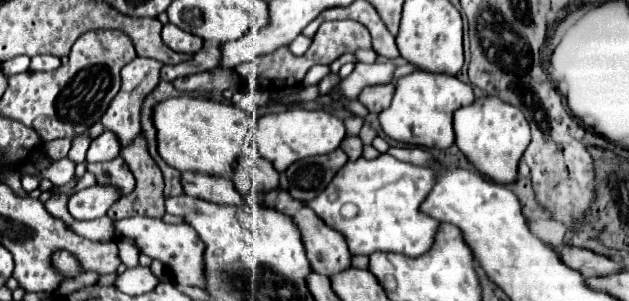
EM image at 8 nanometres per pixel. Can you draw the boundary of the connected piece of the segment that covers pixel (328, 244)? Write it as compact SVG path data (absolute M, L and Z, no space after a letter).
M274 190L270 194L256 194L256 200L264 202L266 206L270 206L274 210L280 210L280 212L294 218L294 222L298 224L298 228L302 232L306 256L308 256L310 266L312 266L314 272L324 274L324 276L334 276L334 274L340 274L340 272L344 272L344 270L348 270L352 266L352 254L348 252L348 244L346 244L344 236L340 236L340 232L328 228L310 208L304 206L304 202L298 202L288 192L280 192L280 190Z

